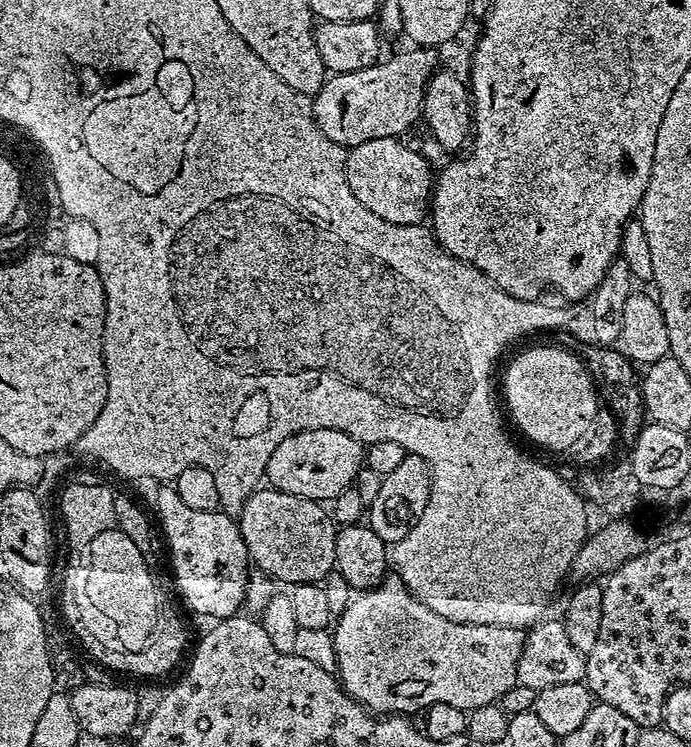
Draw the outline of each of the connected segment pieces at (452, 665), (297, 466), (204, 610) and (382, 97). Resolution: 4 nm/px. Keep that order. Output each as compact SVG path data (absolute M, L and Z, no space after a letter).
M388 574L380 581L375 588L369 588L353 595L348 601L346 610L335 621L332 632L332 652L336 655L335 675L340 681L344 693L350 698L354 698L369 712L377 717L399 716L401 714L412 714L408 712L423 713L432 704L445 703L449 706L456 706L465 710L473 710L487 704L495 704L503 701L502 698L511 688L517 687L516 675L518 674L518 658L522 658L522 650L526 639L525 629L511 628L510 626L474 626L473 624L463 624L462 622L450 622L450 618L442 618L442 614L434 614L430 606L418 602L414 594L408 591L407 586L400 581L400 577L395 574Z
M319 428L282 438L282 442L274 446L270 462L266 462L264 475L267 483L278 491L319 502L333 502L347 487L355 485L356 476L365 464L366 448L360 441L342 430Z
M160 486L156 492L156 512L168 539L166 552L172 555L172 576L184 599L183 607L200 616L212 616L213 621L235 616L244 608L244 595L250 575L247 546L240 527L227 512L190 510L178 498L175 487Z
M409 47L409 52L400 52L388 61L371 64L368 68L353 72L337 72L329 75L324 81L322 90L318 90L312 102L312 113L316 119L318 130L335 144L341 144L346 150L356 148L366 142L374 142L378 138L403 137L404 131L415 120L421 119L424 111L424 91L433 72L437 71L437 49Z

